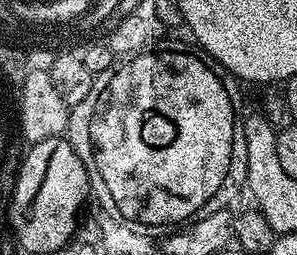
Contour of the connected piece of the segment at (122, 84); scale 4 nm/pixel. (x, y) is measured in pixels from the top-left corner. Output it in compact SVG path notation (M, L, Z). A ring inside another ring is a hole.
M162 44L159 48L153 48L153 46L147 47L141 52L137 52L131 55L129 58L123 59L121 62L115 63L113 67L110 67L103 72L95 75L95 79L98 82L97 86L92 86L92 90L88 90L88 98L84 98L84 102L74 105L72 110L72 120L68 129L68 139L71 146L76 150L76 154L80 158L80 162L84 162L84 170L88 174L88 182L90 183L90 190L93 199L98 199L98 204L111 216L114 220L119 220L124 227L130 232L135 232L138 236L158 236L157 238L165 238L172 235L174 232L181 232L183 228L192 226L196 222L200 222L200 218L208 218L212 214L216 214L216 210L221 208L230 208L233 205L233 200L237 198L241 192L244 192L246 188L246 171L248 170L248 142L244 138L244 122L247 118L247 113L242 112L242 88L238 77L232 75L227 68L220 66L216 62L216 58L212 58L206 52L202 51L199 47L189 48L186 44Z

